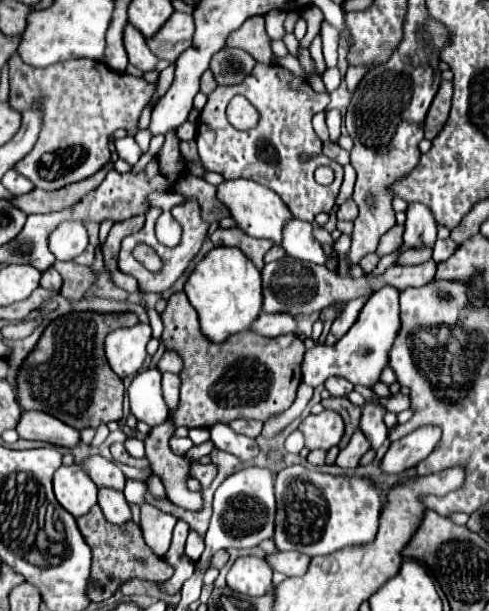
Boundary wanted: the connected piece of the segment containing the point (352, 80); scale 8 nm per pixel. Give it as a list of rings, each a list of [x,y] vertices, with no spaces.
[[[350,66],[350,68],[348,68],[344,80],[346,80],[346,86],[348,86],[348,92],[350,92],[350,94],[354,92],[356,84],[362,80],[362,76],[364,76],[368,70],[372,70],[372,68],[374,68],[374,66]]]

